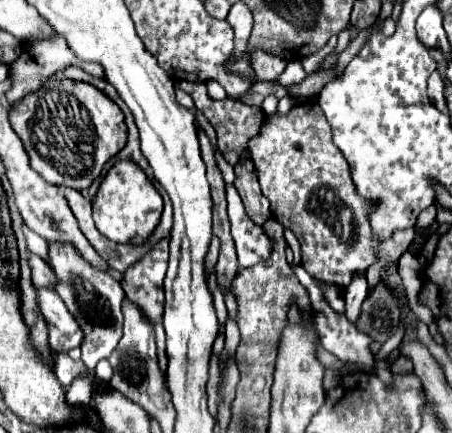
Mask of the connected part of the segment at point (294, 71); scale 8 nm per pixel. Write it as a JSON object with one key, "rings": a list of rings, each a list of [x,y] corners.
{"rings":[[[289,61],[287,69],[281,73],[281,77],[277,77],[279,85],[299,85],[303,79],[307,77],[301,61]]]}

